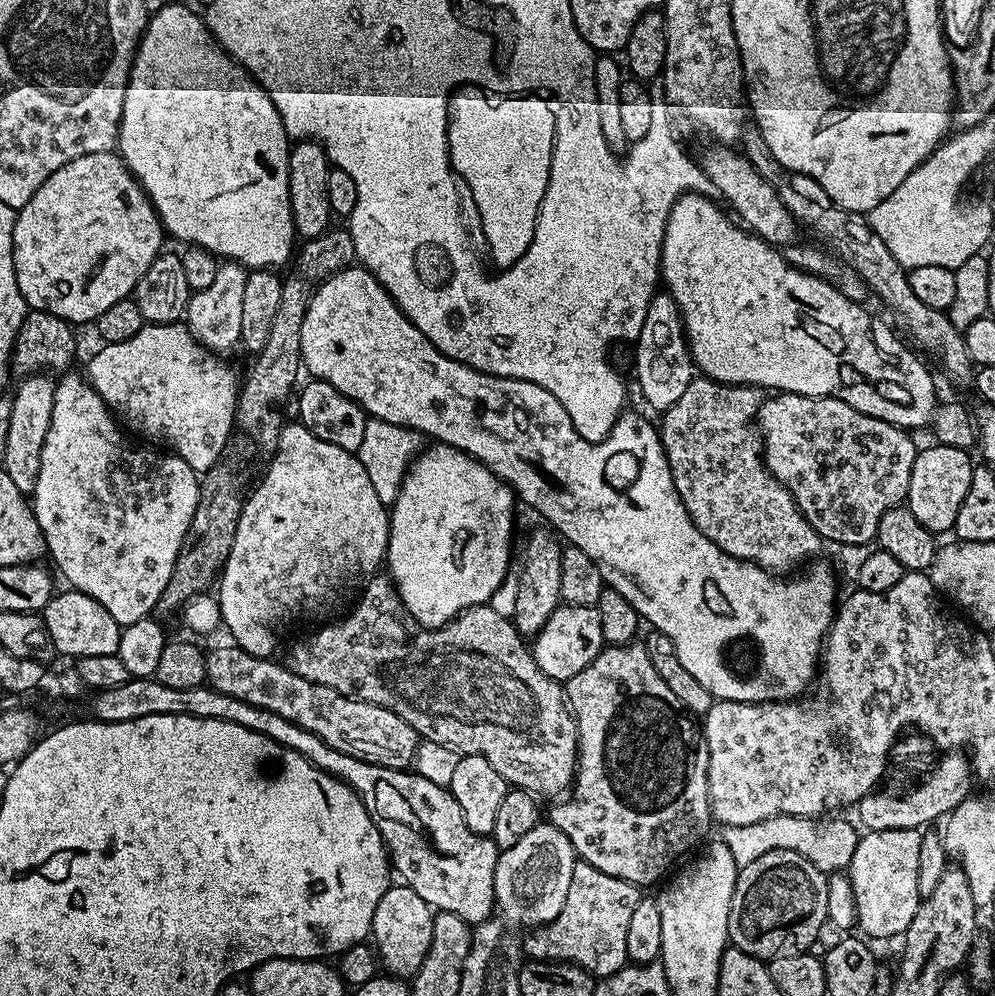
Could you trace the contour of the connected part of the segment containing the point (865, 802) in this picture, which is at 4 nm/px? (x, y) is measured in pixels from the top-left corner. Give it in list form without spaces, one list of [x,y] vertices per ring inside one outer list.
[[[948,750],[935,761],[927,776],[911,785],[912,789],[909,792],[873,790],[860,799],[860,803],[855,805],[854,812],[860,815],[861,829],[869,832],[911,828],[924,830],[935,825],[932,824],[935,820],[943,821],[949,812],[954,811],[960,803],[973,795],[972,784],[974,785],[974,773],[971,759],[963,751]]]

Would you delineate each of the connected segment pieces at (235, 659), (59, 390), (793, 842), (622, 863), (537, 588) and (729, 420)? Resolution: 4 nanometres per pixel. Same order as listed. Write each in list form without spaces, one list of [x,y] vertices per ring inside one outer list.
[[[228,644],[221,648],[208,648],[204,657],[206,680],[214,690],[230,698],[250,702],[250,706],[282,714],[282,718],[318,734],[322,742],[334,746],[334,750],[342,754],[387,768],[408,770],[413,767],[421,737],[417,736],[414,726],[410,726],[410,722],[402,722],[398,714],[382,706],[338,694],[338,690],[330,690],[330,686],[322,686],[294,674],[283,663],[275,664],[275,659],[251,656],[246,650]]]
[[[72,370],[61,376],[64,377],[59,377],[56,385],[46,446],[42,446],[38,486],[30,493],[32,512],[44,535],[47,555],[52,555],[68,584],[96,599],[115,622],[125,626],[147,617],[156,608],[162,590],[166,590],[166,582],[174,574],[178,550],[182,550],[186,530],[190,530],[190,518],[194,518],[198,506],[200,481],[180,456],[163,456],[131,444],[120,433],[112,409],[81,373],[79,376]]]
[[[772,816],[769,820],[754,822],[750,826],[725,827],[722,841],[730,848],[734,862],[739,866],[754,862],[754,858],[762,858],[762,854],[770,854],[770,850],[794,850],[794,854],[802,854],[802,858],[814,862],[814,866],[825,874],[847,869],[854,847],[851,822],[826,820],[817,828],[812,824],[815,823],[803,816]]]
[[[643,643],[613,644],[605,646],[603,650],[586,666],[586,670],[578,670],[574,678],[564,684],[564,695],[572,716],[576,719],[576,737],[578,738],[578,763],[576,765],[576,779],[570,789],[569,800],[561,799],[552,809],[547,809],[547,823],[554,825],[566,838],[570,838],[572,849],[583,863],[594,866],[594,870],[602,870],[602,874],[610,874],[610,878],[622,878],[626,882],[637,886],[652,884],[660,880],[668,872],[668,867],[679,856],[684,856],[708,832],[708,824],[713,823],[712,807],[708,801],[708,751],[701,725],[694,719],[692,713],[678,702],[677,696],[662,682],[658,670],[654,670],[654,662],[650,662],[650,654]]]
[[[539,527],[533,530],[532,537],[528,540],[528,546],[524,550],[524,565],[521,566],[520,572],[518,571],[516,576],[516,585],[518,586],[518,594],[514,598],[514,610],[516,613],[510,617],[520,635],[525,638],[536,637],[542,630],[542,626],[546,626],[546,618],[550,618],[550,614],[554,614],[554,610],[560,607],[562,603],[560,591],[562,590],[562,554],[564,548],[558,539],[557,533],[551,527]]]
[[[693,378],[690,386],[686,386],[686,394],[662,413],[661,420],[664,421],[659,421],[658,431],[676,493],[686,506],[692,524],[726,554],[780,574],[783,568],[799,569],[805,562],[816,558],[811,556],[819,554],[822,541],[814,526],[810,526],[798,510],[794,498],[764,465],[764,442],[755,423],[765,399],[765,393],[751,384],[720,384],[717,380]]]

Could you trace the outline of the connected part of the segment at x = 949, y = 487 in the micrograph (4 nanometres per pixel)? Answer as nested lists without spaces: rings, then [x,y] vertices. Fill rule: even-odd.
[[[933,443],[932,448],[921,447],[916,453],[914,470],[910,474],[910,486],[906,497],[906,507],[934,534],[952,532],[954,522],[958,518],[958,510],[962,507],[962,498],[966,498],[966,490],[970,490],[970,482],[974,471],[974,463],[963,448]]]

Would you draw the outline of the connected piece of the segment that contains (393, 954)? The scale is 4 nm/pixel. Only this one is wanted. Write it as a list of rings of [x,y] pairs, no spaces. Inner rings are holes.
[[[406,886],[389,887],[388,893],[378,902],[378,910],[374,910],[371,939],[378,953],[378,960],[391,975],[397,978],[411,978],[422,966],[422,958],[426,958],[426,950],[430,950],[430,934],[432,933],[432,917],[434,909],[414,890]]]

